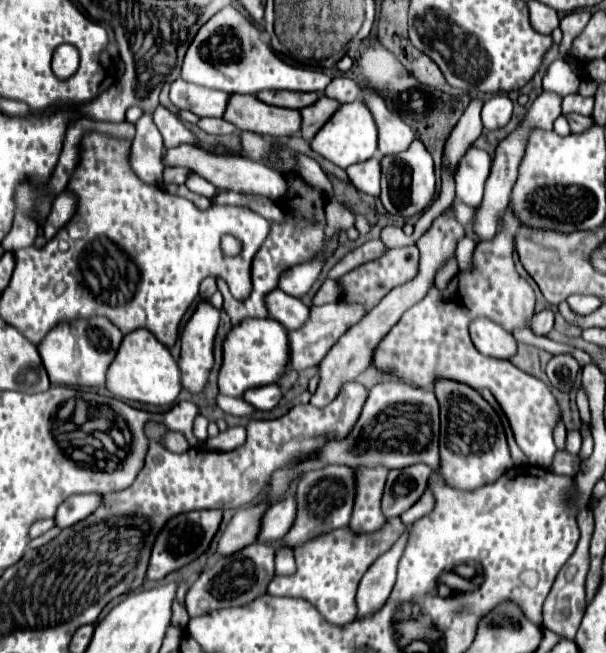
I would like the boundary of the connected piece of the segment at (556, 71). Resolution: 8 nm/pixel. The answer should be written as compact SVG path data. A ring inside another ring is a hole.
M557 60L549 66L549 72L543 78L543 88L545 90L553 90L559 96L565 94L575 94L579 90L581 78L573 74L573 70L569 68L569 64L565 60Z

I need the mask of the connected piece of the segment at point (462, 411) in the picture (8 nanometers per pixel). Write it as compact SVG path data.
M439 380L435 384L435 396L441 404L441 464L437 472L441 472L443 480L449 482L451 488L473 490L477 486L495 482L505 470L513 468L499 414L481 398L481 394L467 384Z

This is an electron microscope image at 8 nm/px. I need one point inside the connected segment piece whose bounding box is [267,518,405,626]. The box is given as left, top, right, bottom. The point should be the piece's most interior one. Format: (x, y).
(329, 569)

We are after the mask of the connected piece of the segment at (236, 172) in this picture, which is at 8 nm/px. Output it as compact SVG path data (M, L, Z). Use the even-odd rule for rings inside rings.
M181 144L177 148L169 148L165 152L165 164L167 166L183 166L183 168L189 168L195 174L199 174L201 178L209 180L215 188L231 190L231 192L263 194L263 196L267 196L267 198L271 198L275 202L287 190L285 178L279 172L275 172L275 170L271 170L271 168L259 164L259 162L253 162L253 160L249 160L245 156L213 156L213 154L209 154L209 152L205 152L205 150L197 148L197 146L191 146L191 144Z

